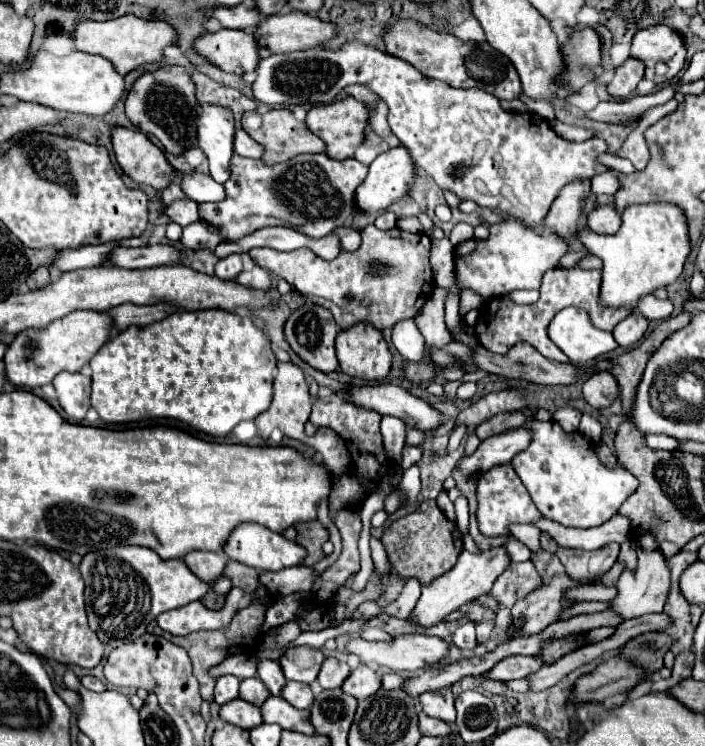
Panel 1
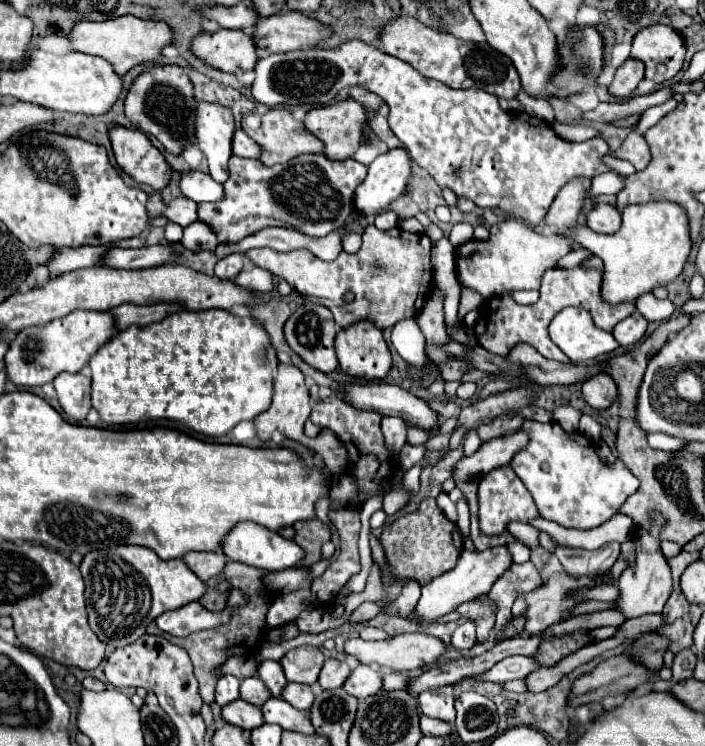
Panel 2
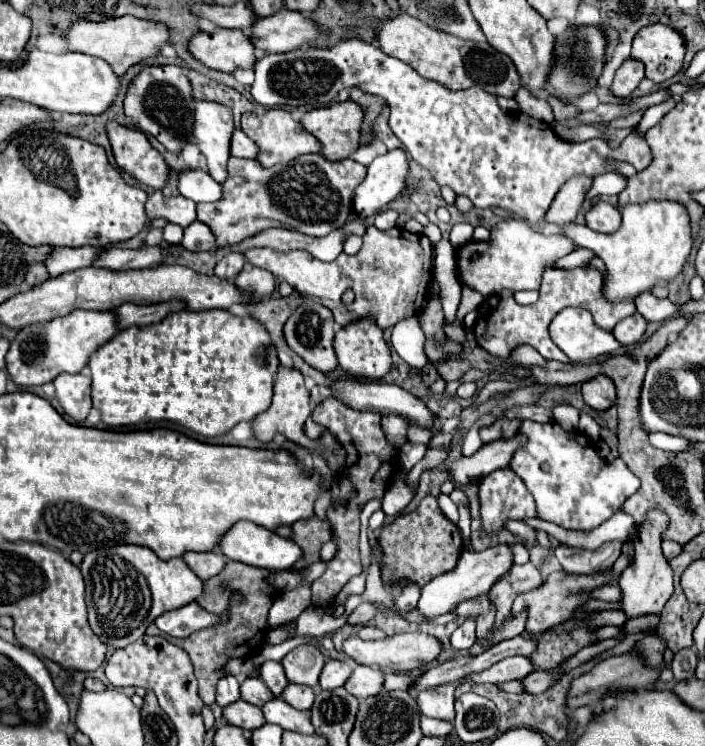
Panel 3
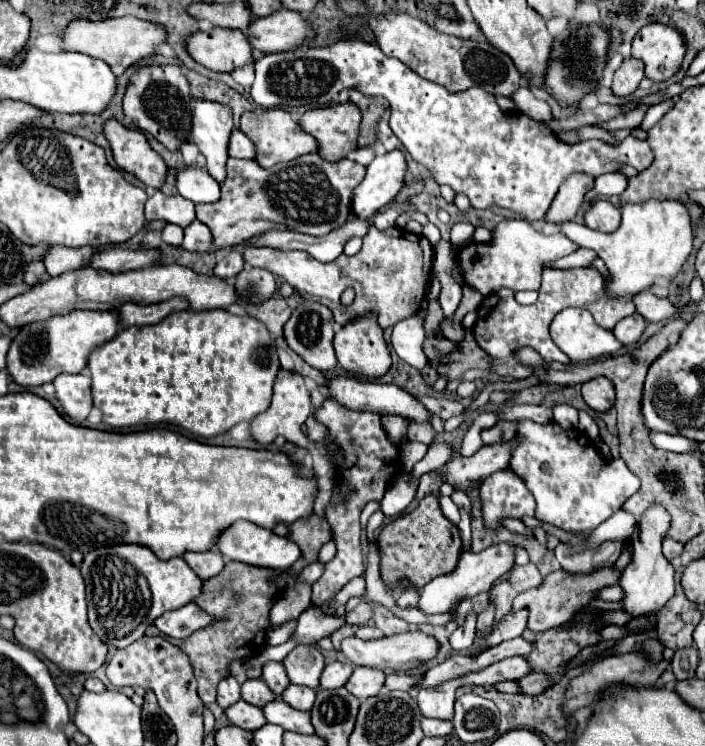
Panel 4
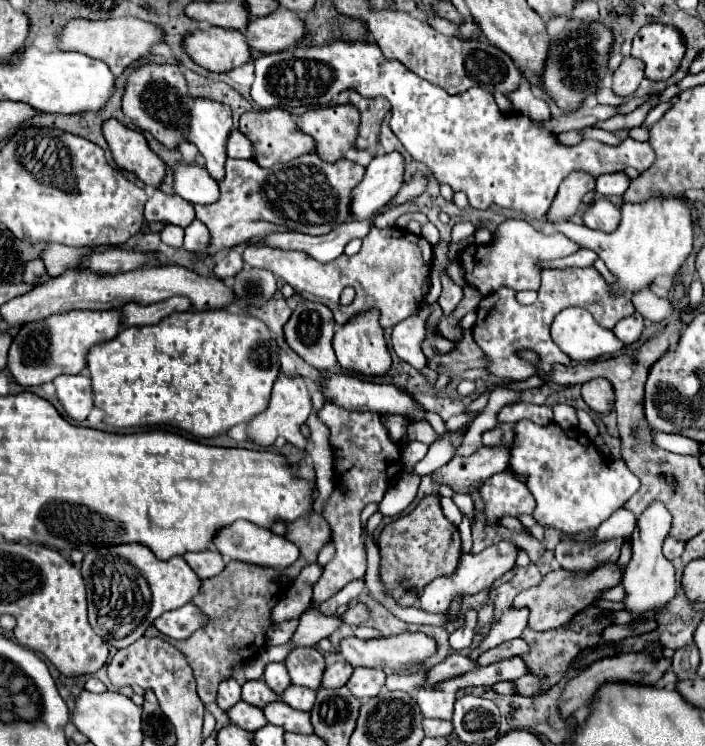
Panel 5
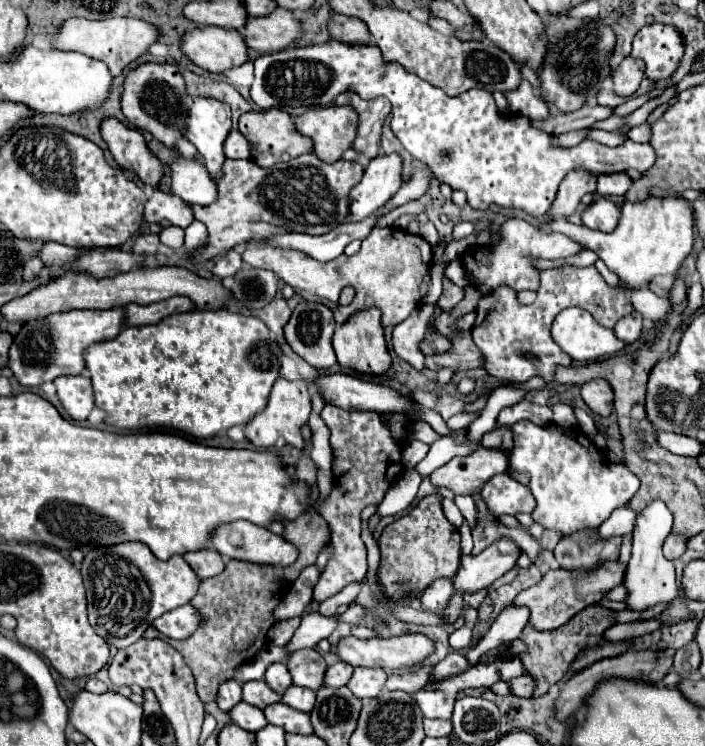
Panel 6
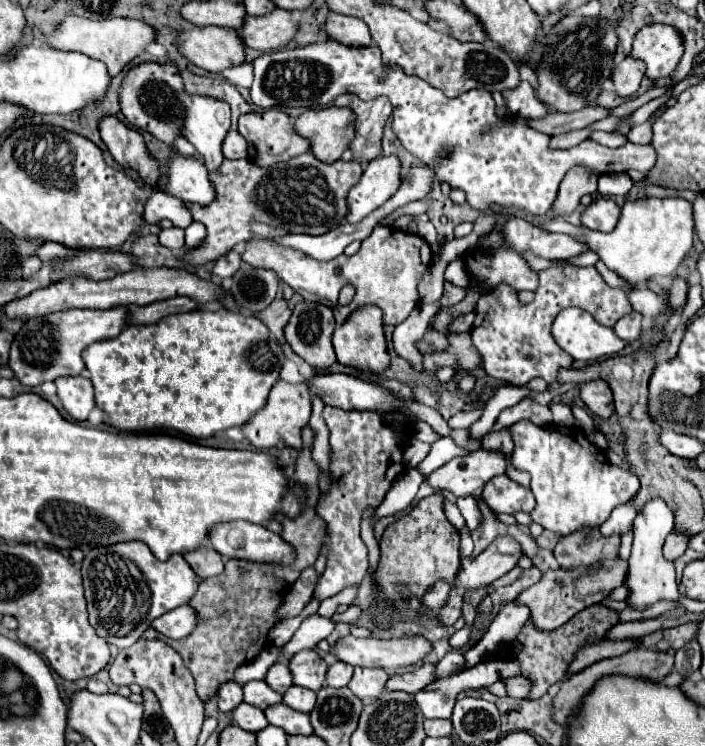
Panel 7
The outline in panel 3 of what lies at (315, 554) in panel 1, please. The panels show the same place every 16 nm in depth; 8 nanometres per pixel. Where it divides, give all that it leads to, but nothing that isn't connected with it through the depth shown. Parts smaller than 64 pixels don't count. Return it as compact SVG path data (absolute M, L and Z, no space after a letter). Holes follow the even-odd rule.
M312 516L312 520L298 520L292 528L292 538L304 552L304 558L300 558L292 570L302 570L312 562L318 562L320 548L324 542L332 538L332 528L326 520L320 520L318 516Z

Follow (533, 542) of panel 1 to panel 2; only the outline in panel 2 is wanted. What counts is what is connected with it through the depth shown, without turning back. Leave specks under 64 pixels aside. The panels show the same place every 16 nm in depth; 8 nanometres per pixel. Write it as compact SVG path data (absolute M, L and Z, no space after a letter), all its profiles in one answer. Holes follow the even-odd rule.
M508 522L506 528L510 530L512 536L522 540L526 546L530 546L530 548L538 546L538 530L534 526L524 524L524 522Z

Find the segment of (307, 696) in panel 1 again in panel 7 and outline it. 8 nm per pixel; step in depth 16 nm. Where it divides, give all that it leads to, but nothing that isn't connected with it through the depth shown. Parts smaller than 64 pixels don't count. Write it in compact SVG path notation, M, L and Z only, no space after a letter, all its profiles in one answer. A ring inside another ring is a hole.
M292 686L284 694L284 704L294 710L300 710L300 712L312 712L312 708L316 704L316 692L308 690L308 688Z

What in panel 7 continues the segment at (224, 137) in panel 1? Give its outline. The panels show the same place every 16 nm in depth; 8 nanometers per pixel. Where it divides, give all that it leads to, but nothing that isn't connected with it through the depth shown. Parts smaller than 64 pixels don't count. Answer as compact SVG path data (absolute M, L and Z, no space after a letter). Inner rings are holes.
M190 96L182 136L202 154L210 172L222 164L222 140L230 130L230 108L212 96Z

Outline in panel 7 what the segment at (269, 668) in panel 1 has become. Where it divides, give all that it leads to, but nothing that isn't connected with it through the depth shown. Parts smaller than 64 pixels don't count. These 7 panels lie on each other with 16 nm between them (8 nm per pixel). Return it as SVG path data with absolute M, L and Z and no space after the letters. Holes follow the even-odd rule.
M276 662L276 664L270 666L270 670L268 670L268 674L266 674L266 682L268 682L268 686L270 686L272 690L276 690L278 694L284 694L284 692L294 684L294 682L292 682L292 674L288 672L286 664L282 664L282 662Z

